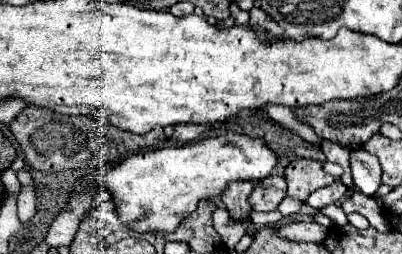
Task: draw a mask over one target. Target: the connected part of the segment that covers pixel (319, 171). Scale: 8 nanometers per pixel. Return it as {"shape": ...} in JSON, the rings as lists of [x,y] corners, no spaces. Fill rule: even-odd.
{"shape":[[[308,158],[292,160],[284,170],[284,178],[288,182],[288,196],[298,198],[302,202],[306,202],[306,198],[314,190],[334,182],[334,176],[324,172],[322,162],[308,160]]]}

